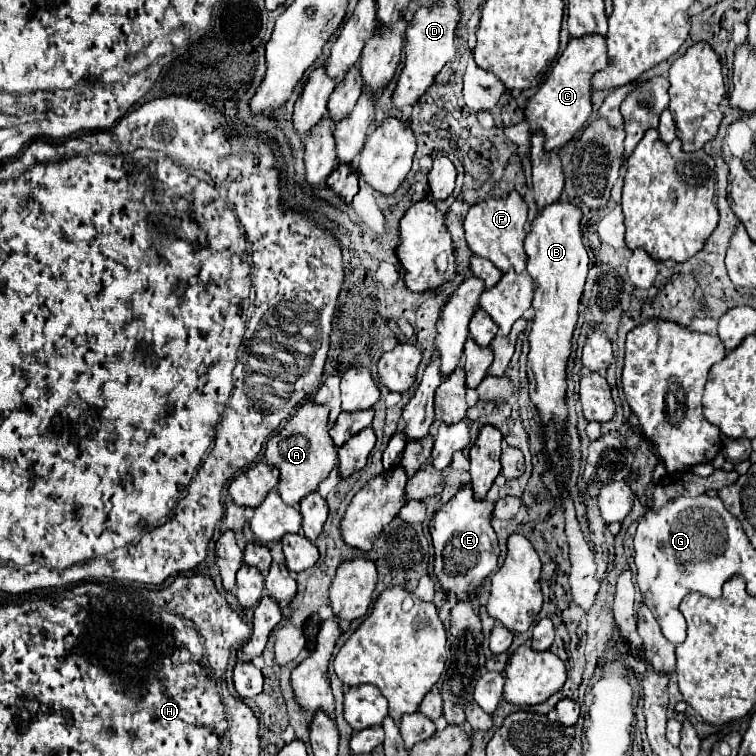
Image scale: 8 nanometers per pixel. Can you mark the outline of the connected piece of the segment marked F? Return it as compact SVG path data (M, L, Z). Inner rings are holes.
M509 193L505 199L485 199L475 205L471 205L469 213L465 215L465 239L469 249L479 255L489 259L491 263L497 265L503 273L513 267L515 273L525 271L525 249L523 249L523 239L525 239L525 223L527 223L527 205L519 197L519 193Z

